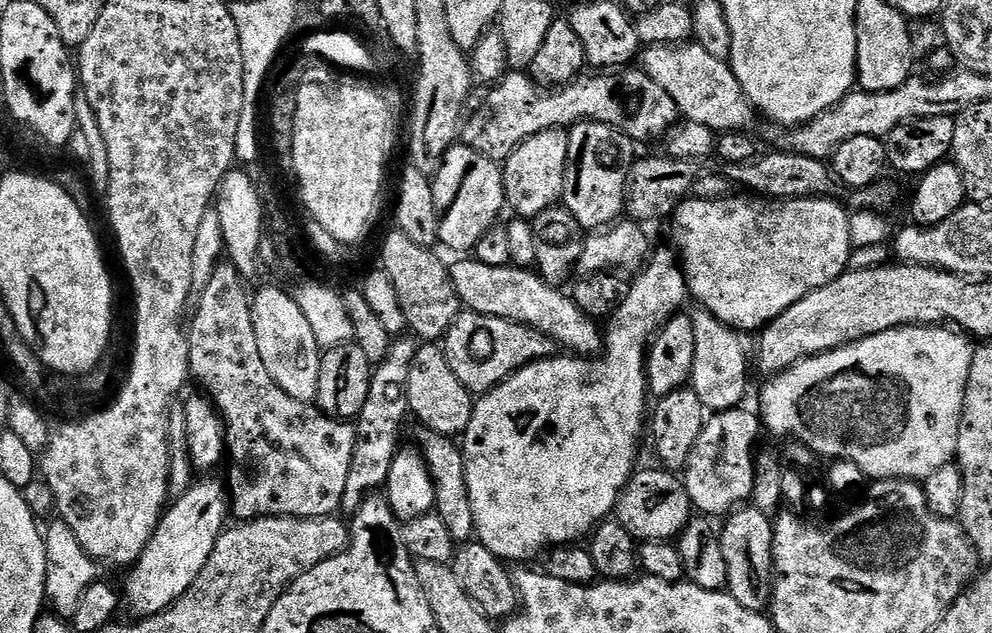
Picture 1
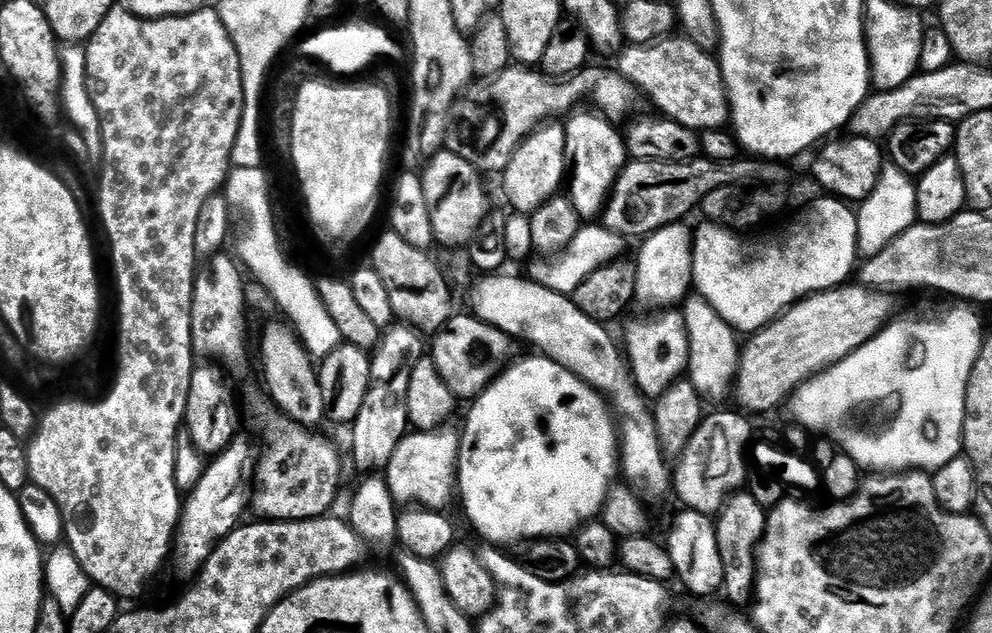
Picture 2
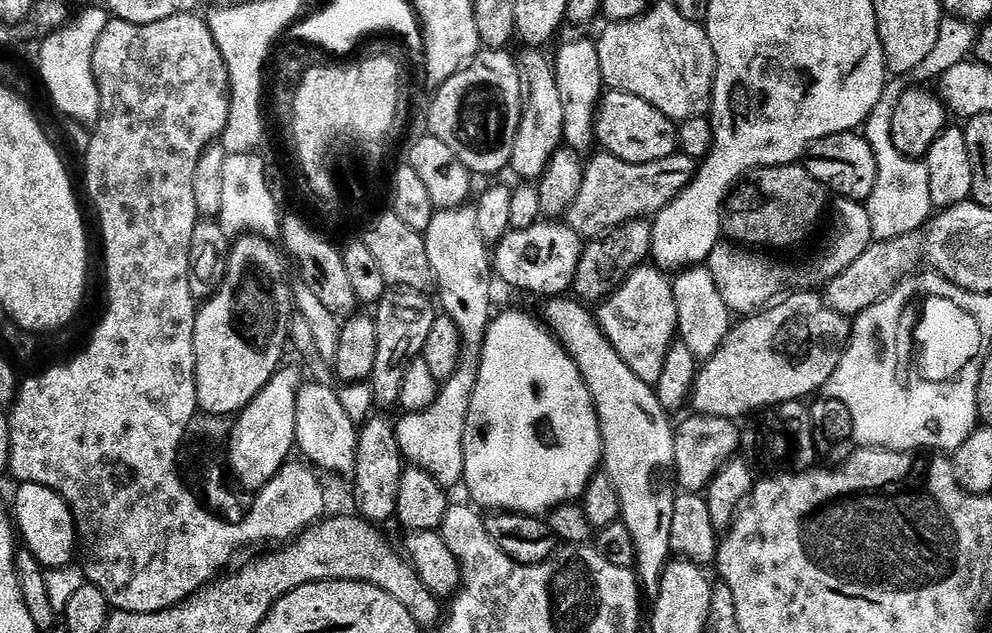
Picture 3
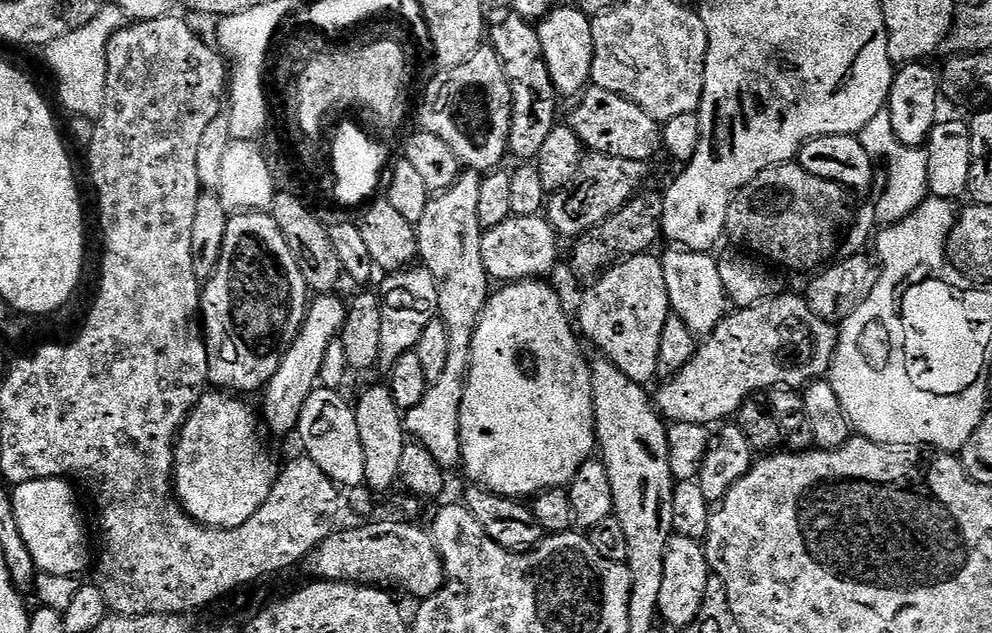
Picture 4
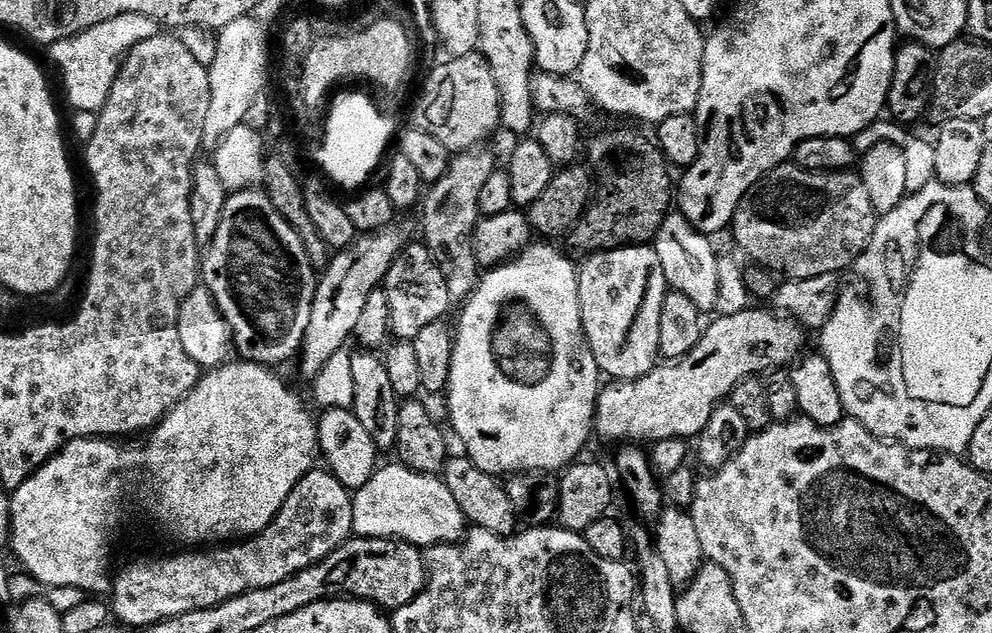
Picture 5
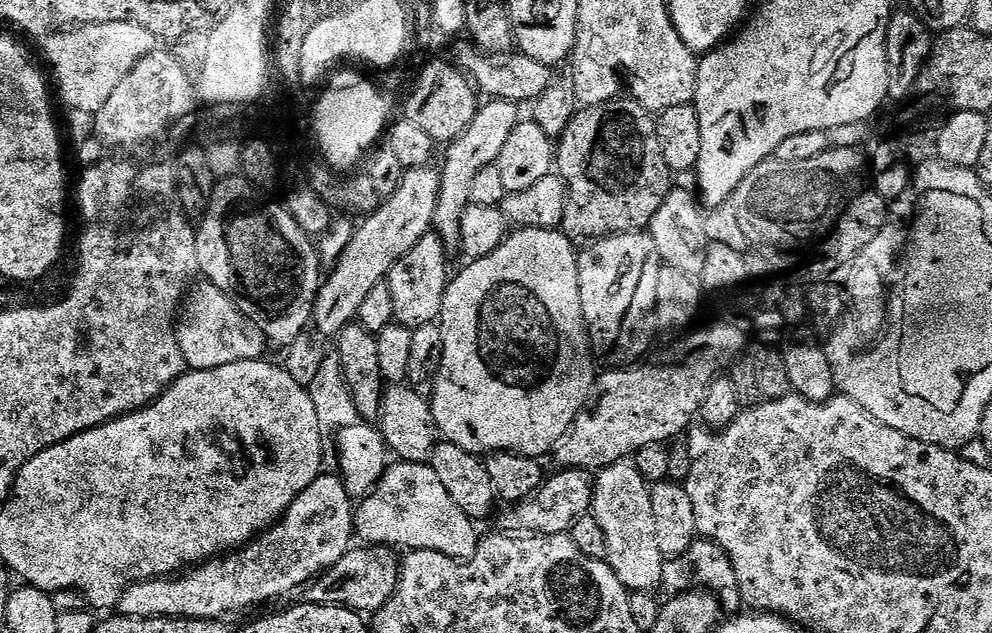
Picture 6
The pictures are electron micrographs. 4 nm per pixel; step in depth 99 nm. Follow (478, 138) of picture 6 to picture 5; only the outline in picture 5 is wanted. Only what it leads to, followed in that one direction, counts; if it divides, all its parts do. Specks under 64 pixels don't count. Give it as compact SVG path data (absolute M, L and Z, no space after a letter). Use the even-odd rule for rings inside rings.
M469 150L459 153L449 163L442 178L427 189L422 200L422 209L424 208L422 240L427 244L434 262L442 270L448 292L456 302L467 300L476 286L478 263L473 236L477 221L482 216L479 208L479 194L486 180L498 168L494 153L480 151L484 150Z

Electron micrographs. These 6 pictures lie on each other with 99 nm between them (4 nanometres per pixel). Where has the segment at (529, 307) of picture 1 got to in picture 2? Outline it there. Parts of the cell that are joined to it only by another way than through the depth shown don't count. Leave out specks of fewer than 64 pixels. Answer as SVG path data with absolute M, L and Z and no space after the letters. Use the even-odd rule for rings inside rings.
M494 272L485 275L474 290L475 313L487 320L495 328L500 328L510 338L523 338L533 344L537 353L550 360L555 360L566 370L570 370L582 382L595 388L610 405L615 419L618 421L618 464L622 469L623 479L634 489L637 496L648 500L660 500L670 492L670 464L666 459L664 447L660 445L656 418L649 401L640 393L640 387L632 376L625 353L621 345L607 332L601 321L587 316L572 300L571 295L556 293L547 289L526 276L510 276L505 272Z

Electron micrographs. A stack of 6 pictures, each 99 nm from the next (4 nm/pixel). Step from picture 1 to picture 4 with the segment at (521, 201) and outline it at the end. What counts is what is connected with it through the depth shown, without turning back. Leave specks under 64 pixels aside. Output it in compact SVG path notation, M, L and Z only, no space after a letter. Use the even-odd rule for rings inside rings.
M508 14L501 24L491 25L490 46L502 62L506 82L512 95L512 125L510 126L509 153L517 156L520 162L532 162L537 159L546 138L558 125L556 119L556 99L558 93L552 85L550 70L542 50L540 33L529 21L515 14Z

